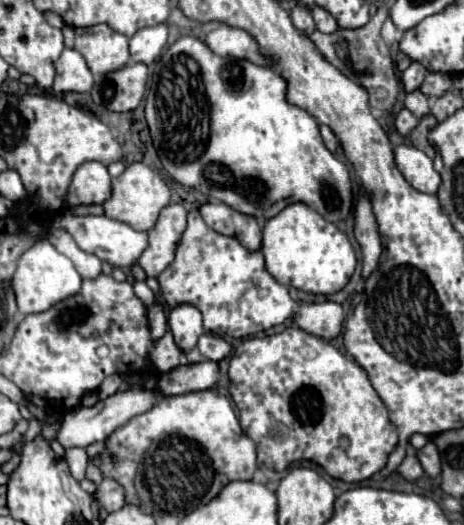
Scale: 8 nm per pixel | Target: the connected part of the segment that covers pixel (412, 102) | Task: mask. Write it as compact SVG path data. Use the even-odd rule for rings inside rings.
M415 90L415 92L407 94L407 98L405 98L405 108L407 108L409 112L413 112L413 116L417 116L417 118L423 118L425 114L429 114L427 98L423 96L421 90Z

